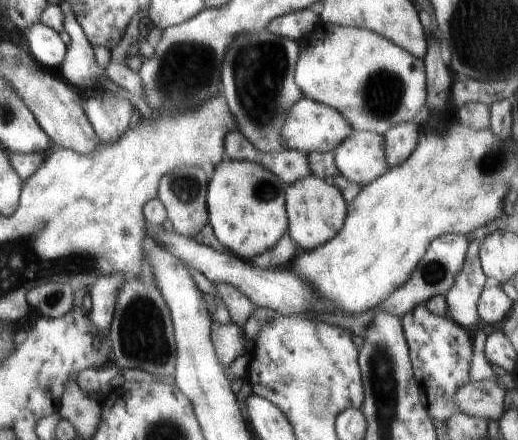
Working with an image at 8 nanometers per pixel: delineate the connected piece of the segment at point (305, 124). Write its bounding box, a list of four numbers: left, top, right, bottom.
[281,97,351,155]

